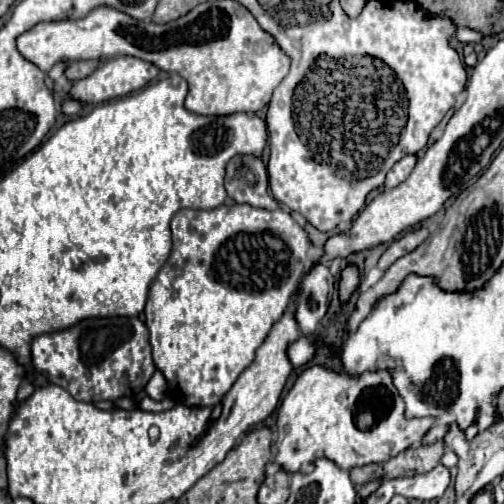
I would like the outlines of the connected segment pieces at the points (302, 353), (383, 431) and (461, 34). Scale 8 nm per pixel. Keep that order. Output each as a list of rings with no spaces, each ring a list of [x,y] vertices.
[[[300,337],[296,343],[290,345],[288,349],[288,357],[292,361],[294,367],[300,367],[304,363],[308,363],[316,353],[316,339],[314,337]]]
[[[312,365],[296,379],[282,401],[274,453],[276,461],[288,473],[308,473],[318,457],[326,457],[348,471],[352,467],[388,461],[410,445],[420,443],[434,421],[436,417],[408,419],[404,415],[404,399],[394,387],[388,369],[350,375]]]
[[[460,27],[458,33],[456,33],[456,39],[460,39],[462,43],[478,43],[478,41],[484,39],[484,33],[468,29],[468,27]]]

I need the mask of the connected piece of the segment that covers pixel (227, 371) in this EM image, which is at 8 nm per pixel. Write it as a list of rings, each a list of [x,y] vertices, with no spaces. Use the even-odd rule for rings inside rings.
[[[222,205],[222,207],[210,209],[210,211],[180,209],[172,217],[172,241],[174,241],[172,253],[170,253],[168,261],[164,263],[164,267],[160,269],[158,277],[154,279],[150,293],[148,293],[148,303],[146,303],[146,327],[150,331],[152,357],[154,357],[156,367],[164,373],[164,377],[168,381],[168,395],[174,403],[180,403],[186,407],[198,407],[198,405],[200,407],[212,407],[224,399],[224,395],[230,391],[230,387],[234,385],[238,375],[254,361],[254,353],[262,345],[262,341],[266,339],[270,327],[286,311],[288,301],[294,295],[296,283],[300,281],[300,277],[304,273],[304,263],[308,259],[310,239],[308,239],[308,233],[292,219],[292,215],[282,211],[282,209],[266,211],[266,209],[256,209],[252,205],[232,205],[232,207]]]

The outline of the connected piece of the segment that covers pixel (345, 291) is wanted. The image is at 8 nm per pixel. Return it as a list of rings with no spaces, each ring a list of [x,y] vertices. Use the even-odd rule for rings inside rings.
[[[348,265],[342,271],[342,279],[340,279],[340,299],[348,301],[352,291],[358,287],[358,283],[360,283],[360,271],[354,265]]]

